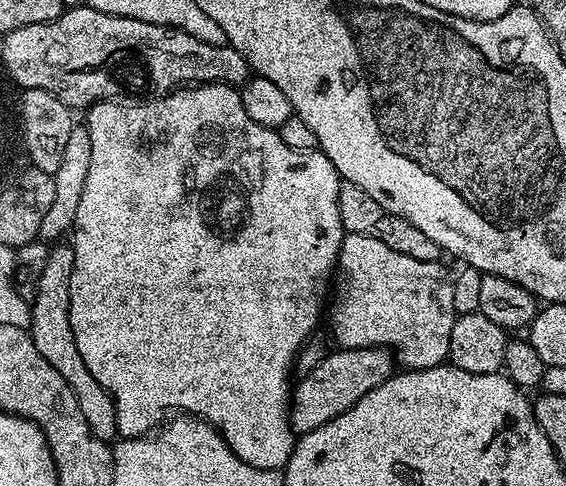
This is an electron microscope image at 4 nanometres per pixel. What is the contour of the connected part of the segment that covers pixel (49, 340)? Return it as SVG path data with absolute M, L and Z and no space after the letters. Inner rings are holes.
M57 243L50 248L47 264L43 267L43 275L39 275L27 328L33 336L39 355L43 355L43 359L47 359L47 363L51 363L51 367L55 367L55 371L59 371L59 375L67 379L67 387L75 391L75 399L79 399L79 408L83 410L83 419L87 419L87 427L91 427L91 431L99 440L109 443L118 436L115 403L108 391L95 380L95 375L87 371L87 363L83 363L83 355L79 355L79 347L75 347L75 335L71 331L69 304L71 271L74 267L75 255L72 244Z

